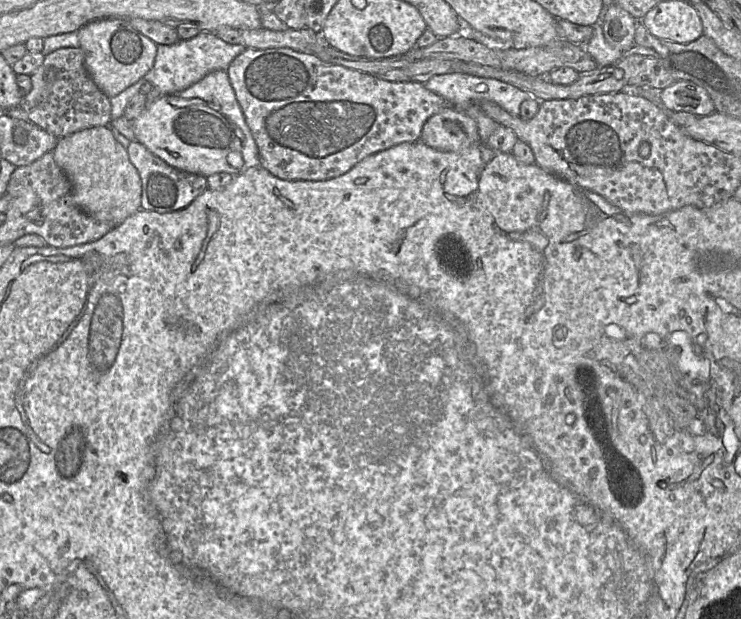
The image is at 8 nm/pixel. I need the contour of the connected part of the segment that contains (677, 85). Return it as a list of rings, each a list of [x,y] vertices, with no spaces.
[[[676,80],[659,92],[659,104],[674,112],[689,112],[697,117],[707,116],[715,111],[708,92],[701,86],[687,80]]]

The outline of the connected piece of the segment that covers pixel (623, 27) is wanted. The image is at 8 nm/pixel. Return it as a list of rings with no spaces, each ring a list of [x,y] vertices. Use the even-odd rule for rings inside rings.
[[[614,2],[604,16],[604,37],[611,46],[627,50],[634,45],[635,24],[636,19]]]

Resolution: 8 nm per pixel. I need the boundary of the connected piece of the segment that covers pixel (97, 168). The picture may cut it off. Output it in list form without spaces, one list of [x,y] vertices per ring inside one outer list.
[[[110,126],[85,129],[58,138],[53,150],[57,165],[65,172],[72,184],[74,201],[89,216],[99,222],[116,227],[141,209],[141,179],[130,162],[127,150],[115,139]]]

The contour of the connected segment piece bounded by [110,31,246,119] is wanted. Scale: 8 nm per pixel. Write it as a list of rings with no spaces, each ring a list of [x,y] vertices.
[[[201,31],[192,39],[180,39],[172,45],[158,45],[156,58],[151,70],[135,84],[110,98],[112,119],[124,116],[128,103],[134,95],[140,92],[140,88],[145,81],[159,88],[164,95],[172,95],[189,88],[211,72],[227,71],[231,62],[245,49],[244,45],[226,43],[217,37],[215,33],[208,31]]]

